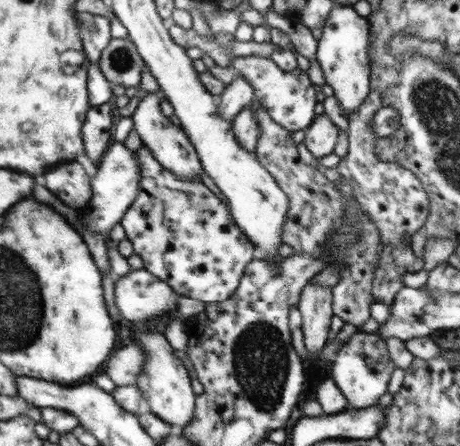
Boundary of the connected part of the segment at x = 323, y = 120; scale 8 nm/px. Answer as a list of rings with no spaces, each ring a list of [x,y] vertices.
[[[325,113],[316,115],[313,123],[306,128],[305,132],[304,143],[317,159],[333,152],[337,144],[339,128]]]

